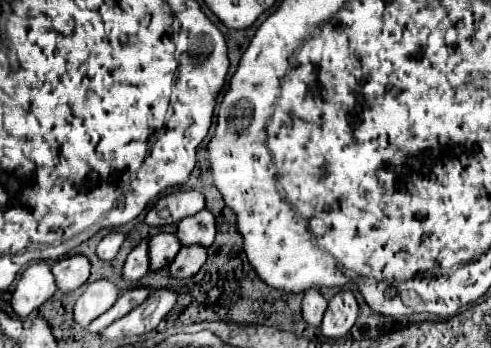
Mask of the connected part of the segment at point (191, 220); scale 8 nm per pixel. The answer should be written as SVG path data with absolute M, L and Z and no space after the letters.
M203 209L199 215L187 217L177 225L177 237L181 247L191 247L191 245L201 245L209 247L215 239L215 217L211 211Z

